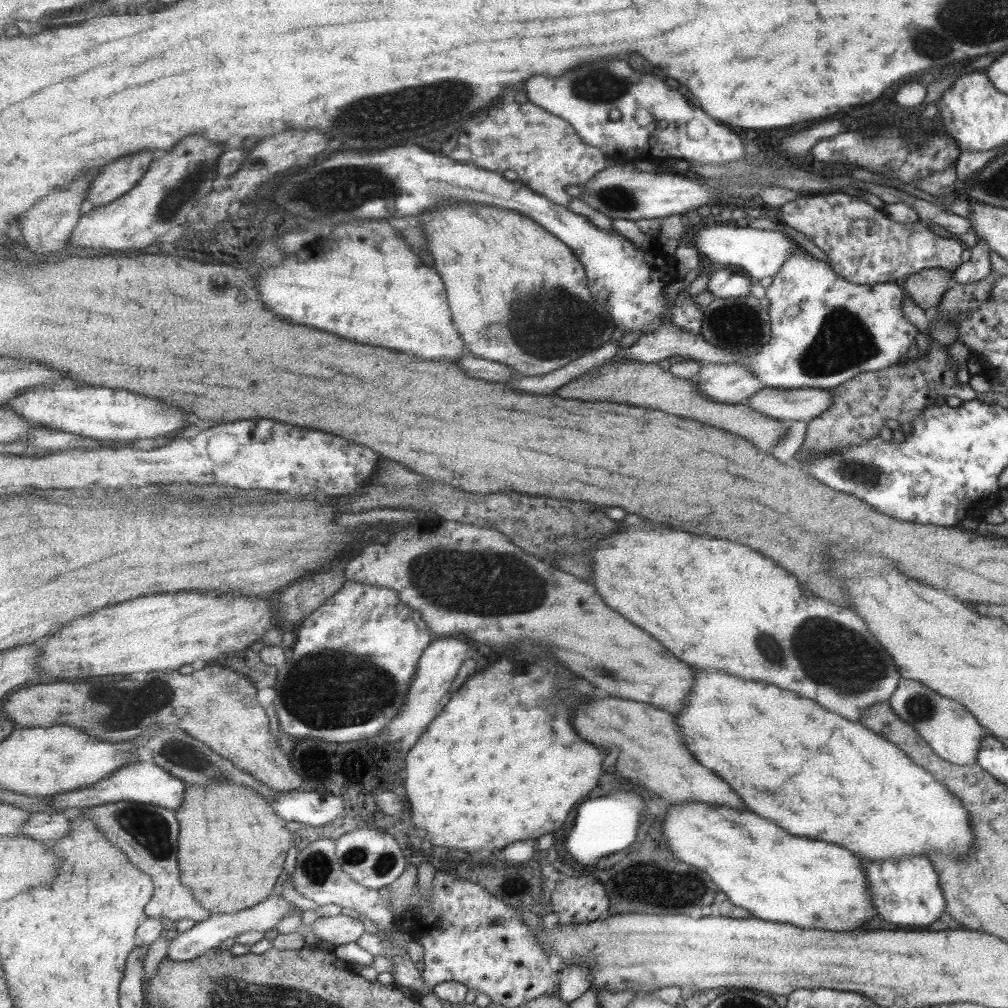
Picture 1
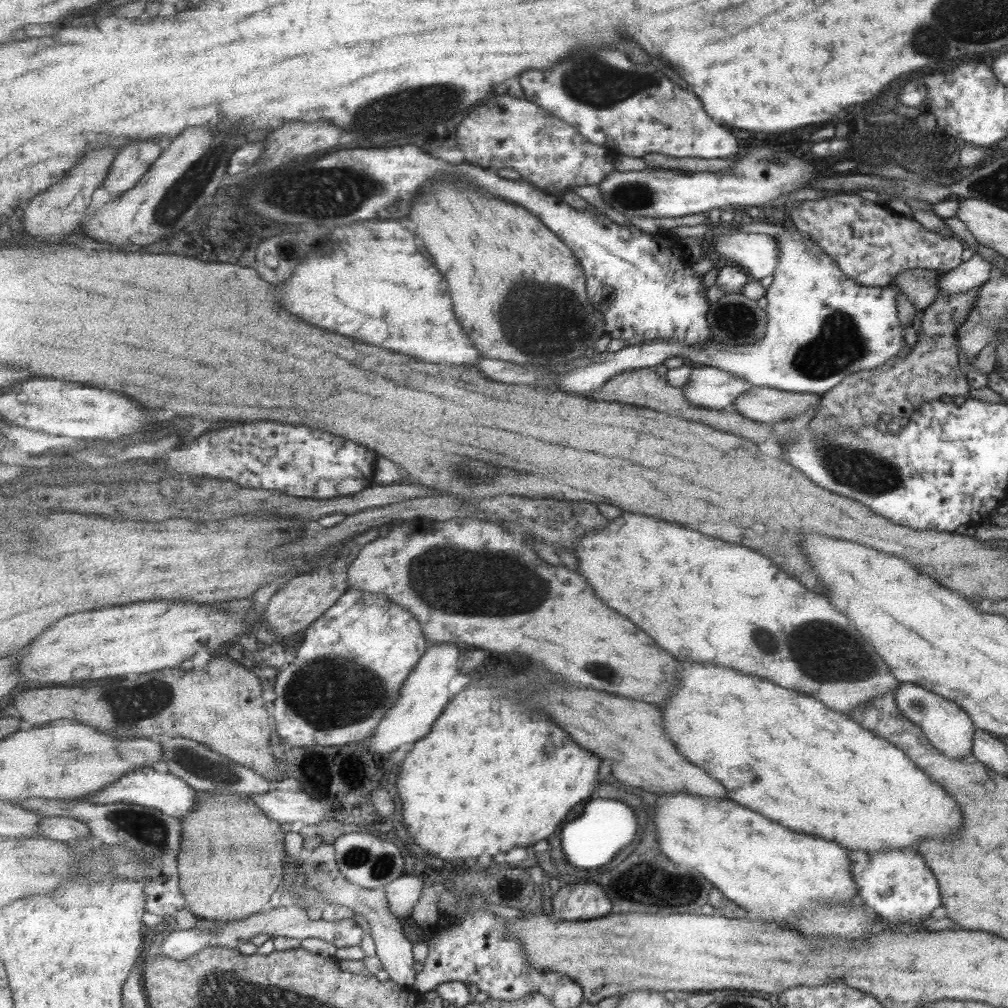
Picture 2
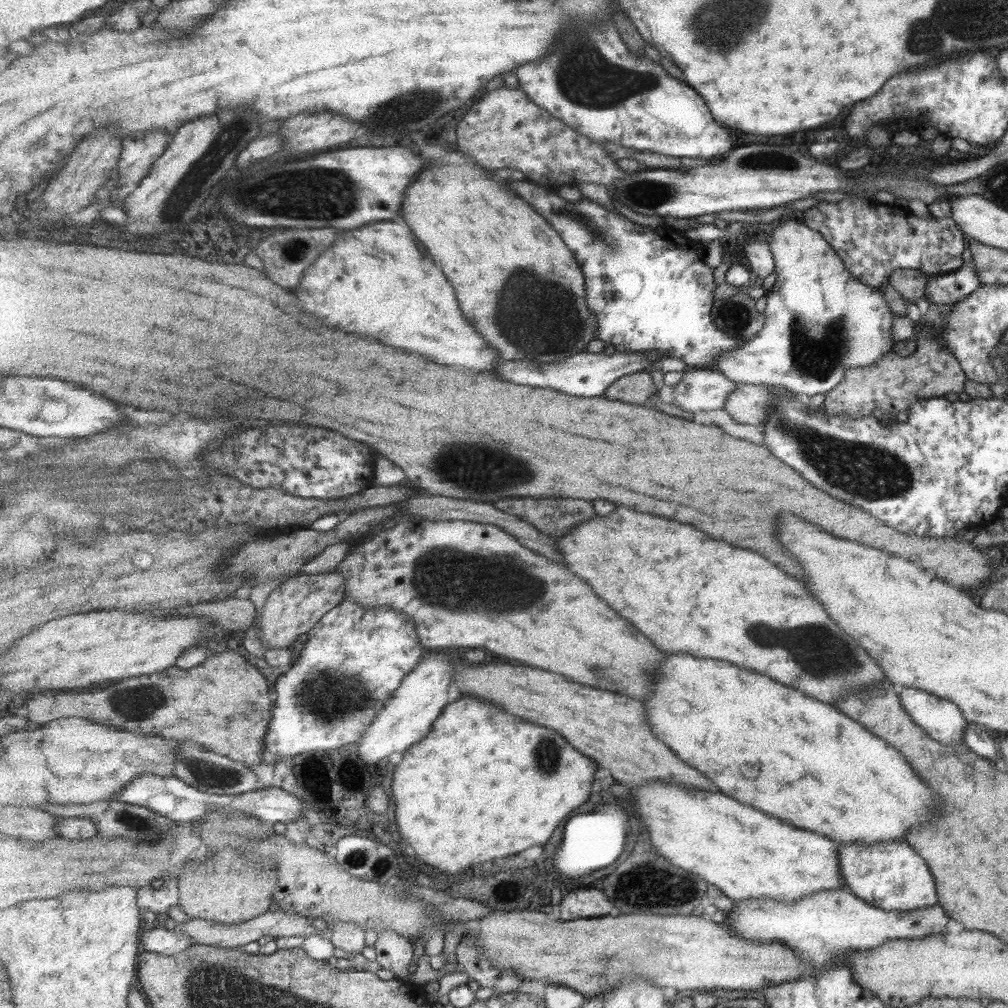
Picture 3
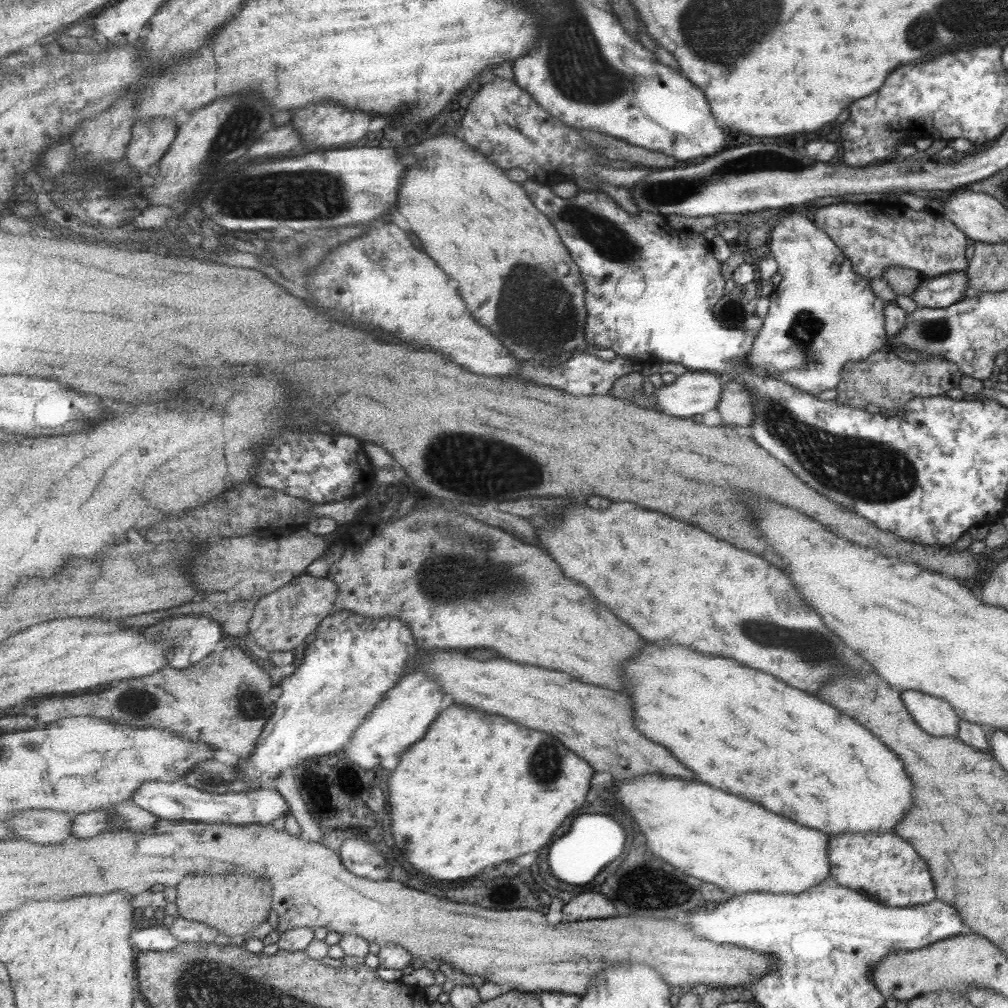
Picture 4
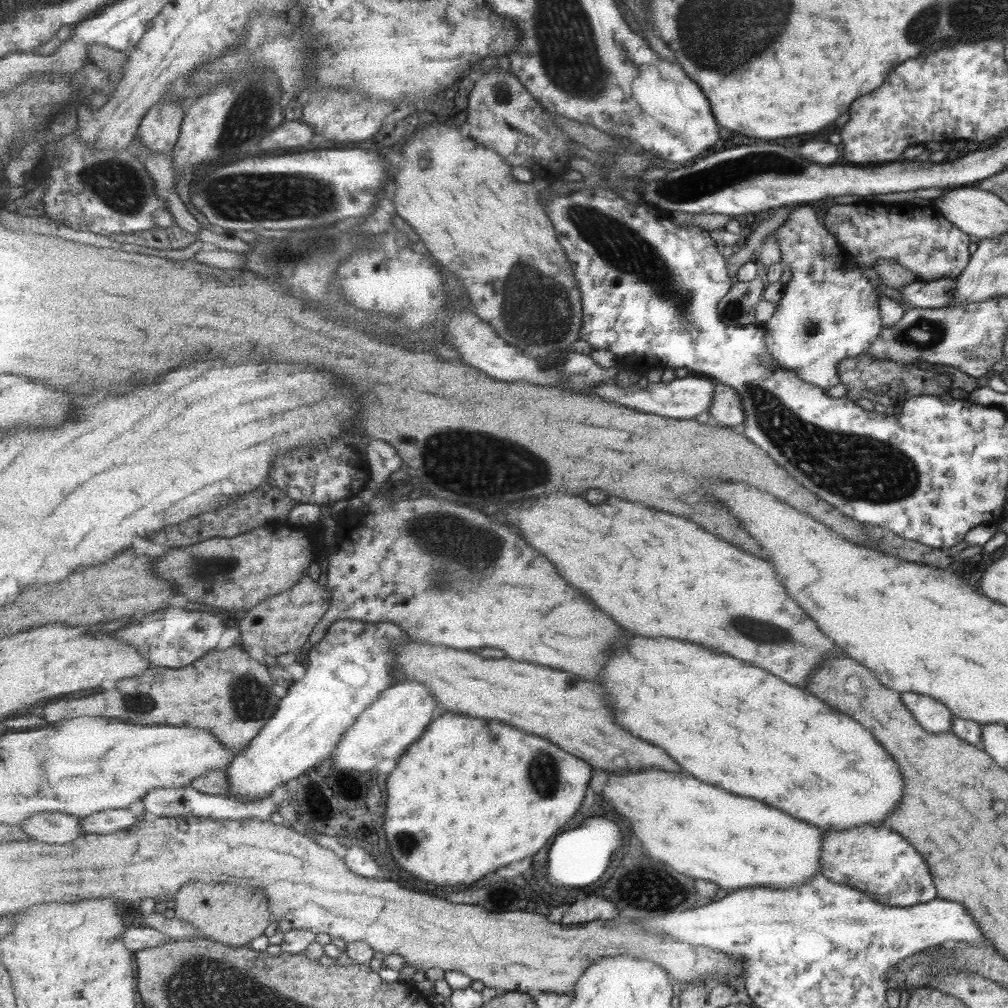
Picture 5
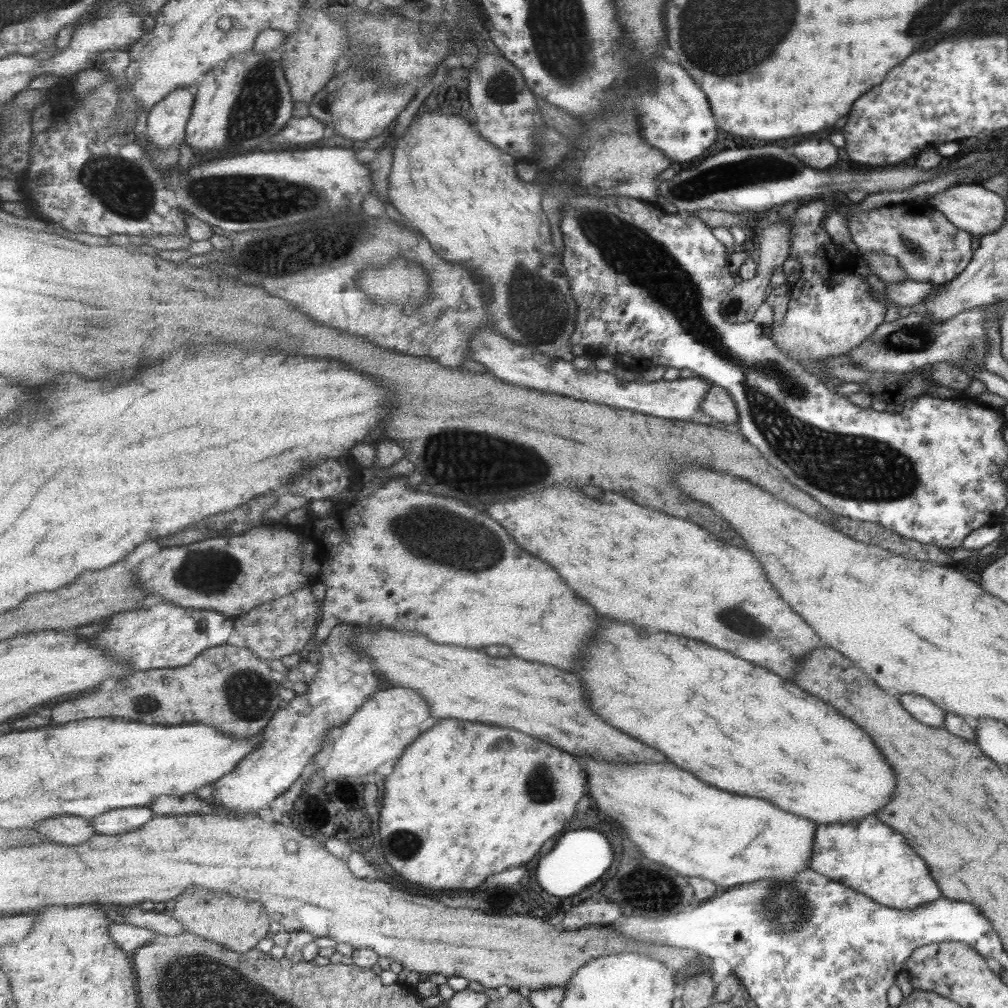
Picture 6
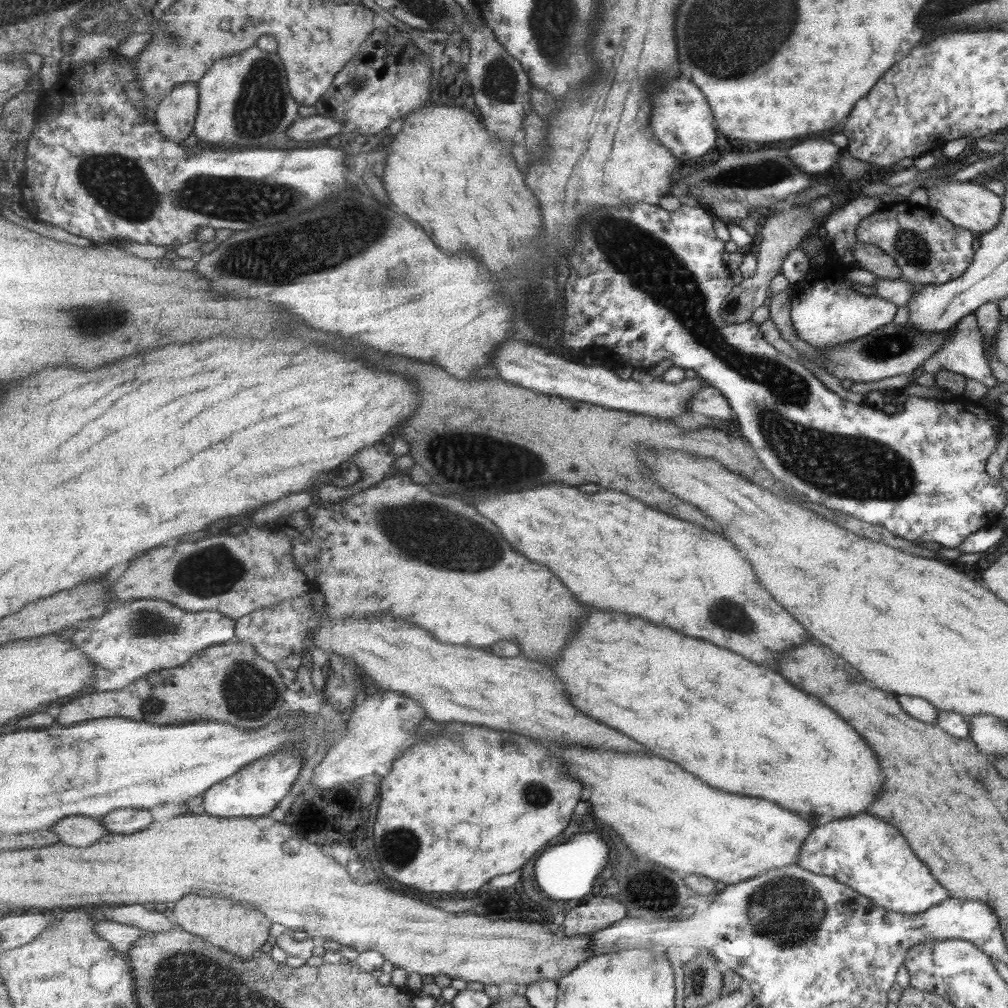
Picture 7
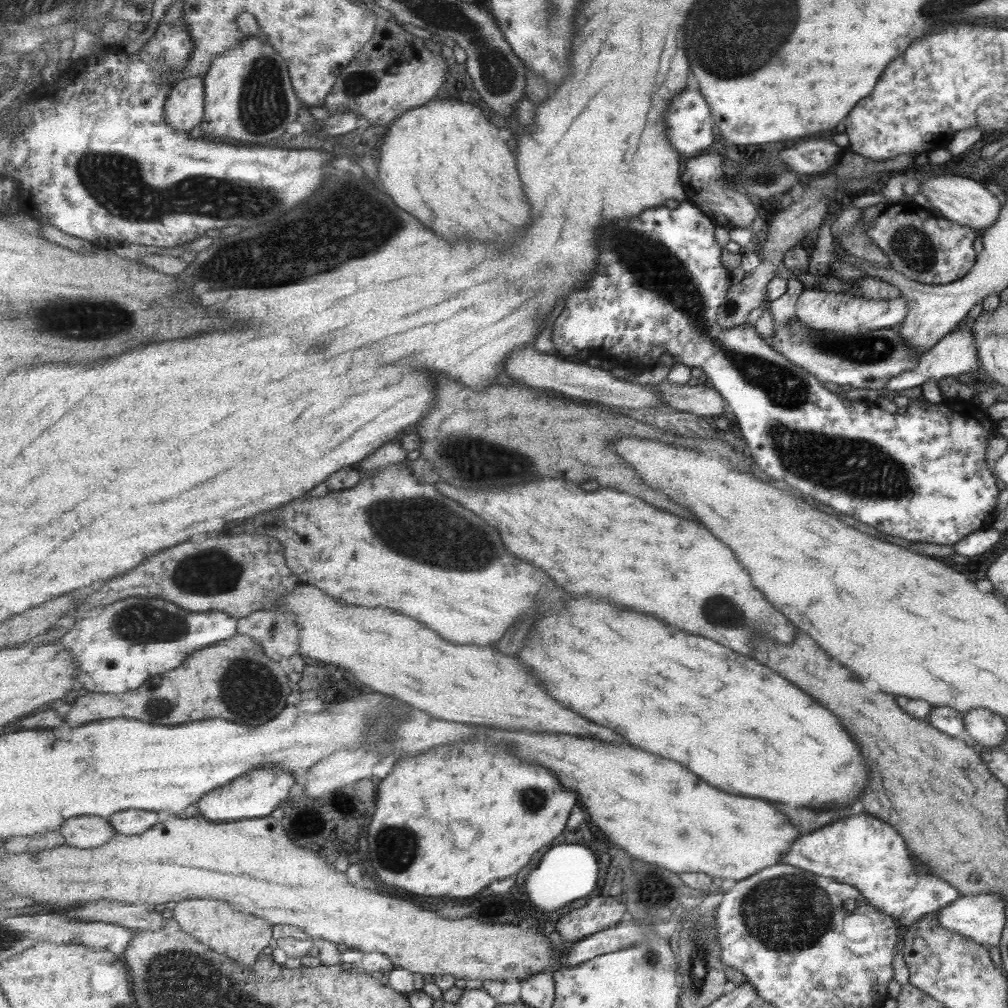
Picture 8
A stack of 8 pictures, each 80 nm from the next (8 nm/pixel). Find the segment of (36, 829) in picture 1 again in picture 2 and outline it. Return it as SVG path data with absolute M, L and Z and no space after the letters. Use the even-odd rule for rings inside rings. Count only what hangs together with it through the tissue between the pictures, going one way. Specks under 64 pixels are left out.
M69 816L42 817L38 832L43 837L67 843L75 841L76 838L92 834L92 830L84 822Z

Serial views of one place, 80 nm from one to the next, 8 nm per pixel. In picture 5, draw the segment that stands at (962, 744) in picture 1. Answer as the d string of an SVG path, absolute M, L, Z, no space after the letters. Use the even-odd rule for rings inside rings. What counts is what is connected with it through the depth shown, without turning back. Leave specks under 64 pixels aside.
M903 692L902 703L927 732L941 734L952 730L950 710L933 697Z

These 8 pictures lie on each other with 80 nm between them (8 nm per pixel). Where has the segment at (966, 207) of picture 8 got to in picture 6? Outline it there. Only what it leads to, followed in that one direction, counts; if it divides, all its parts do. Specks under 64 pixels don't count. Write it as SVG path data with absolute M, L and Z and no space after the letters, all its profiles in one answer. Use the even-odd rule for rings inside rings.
M967 181L950 185L944 191L929 196L926 204L942 212L942 215L951 224L975 236L983 237L998 232L1006 222L1006 201L1004 198L1000 197L998 193L991 192L990 189L983 188L978 184L969 184Z

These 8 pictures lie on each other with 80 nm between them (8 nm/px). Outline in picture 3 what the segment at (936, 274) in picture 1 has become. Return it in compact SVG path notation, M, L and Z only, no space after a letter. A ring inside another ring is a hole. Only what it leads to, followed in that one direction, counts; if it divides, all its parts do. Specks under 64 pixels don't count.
M899 269L892 272L889 285L909 303L922 307L926 304L926 284L931 276L917 269Z

